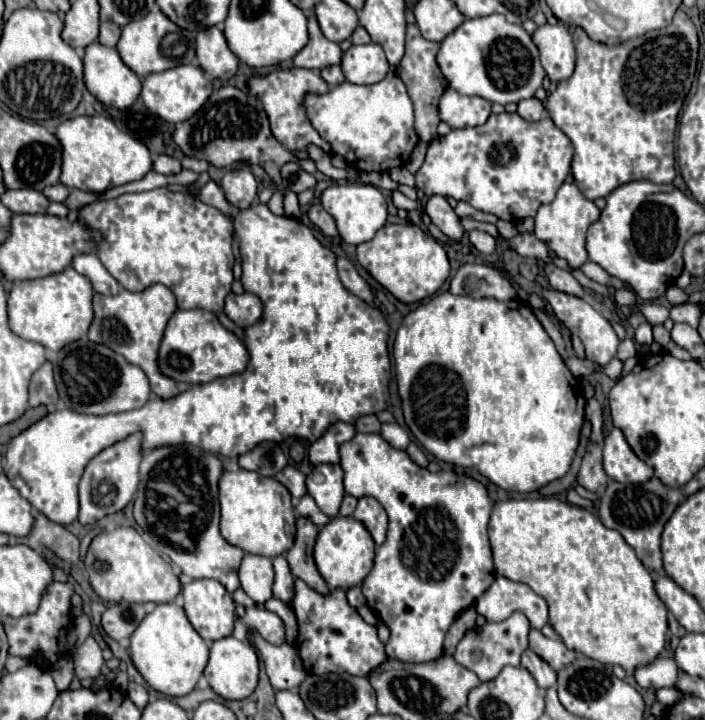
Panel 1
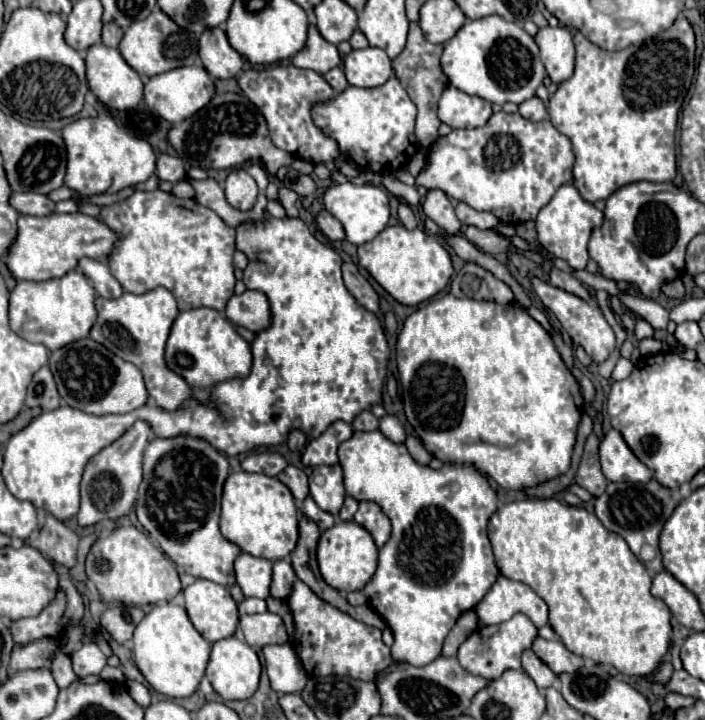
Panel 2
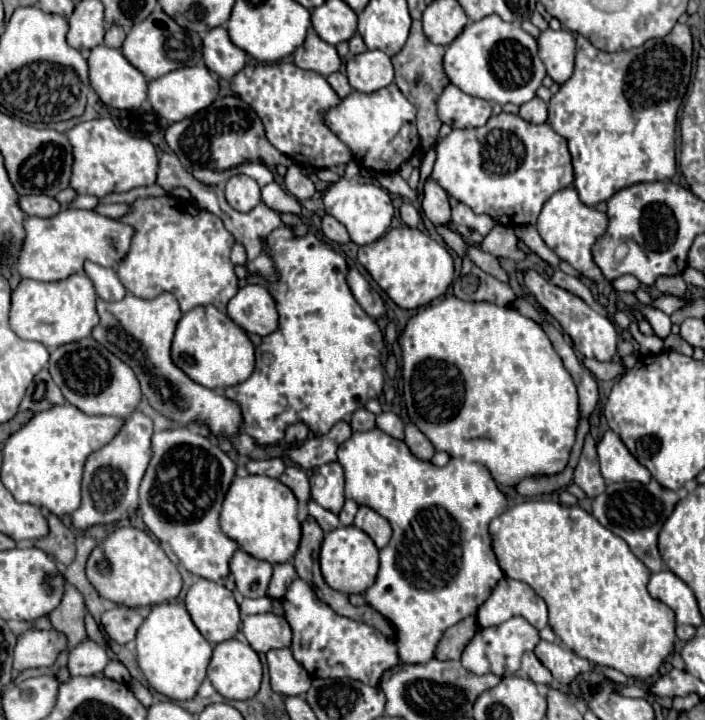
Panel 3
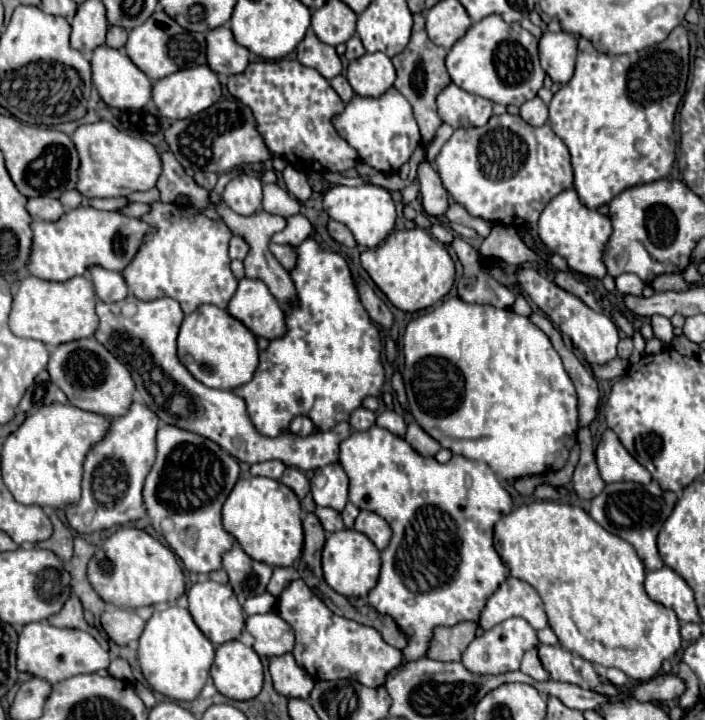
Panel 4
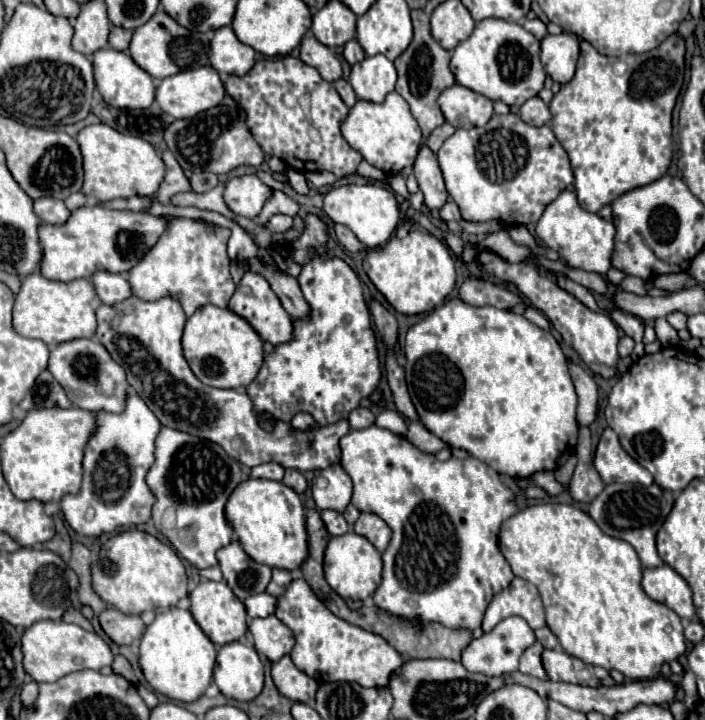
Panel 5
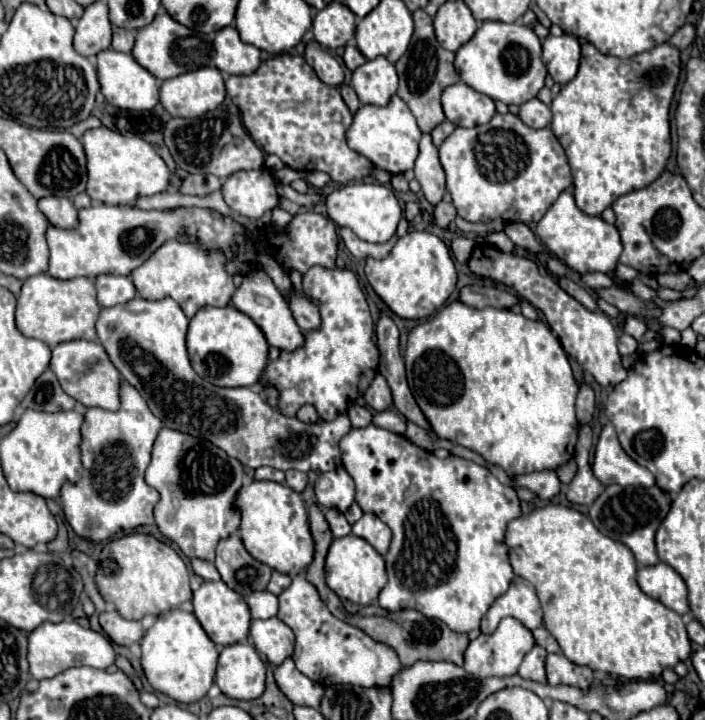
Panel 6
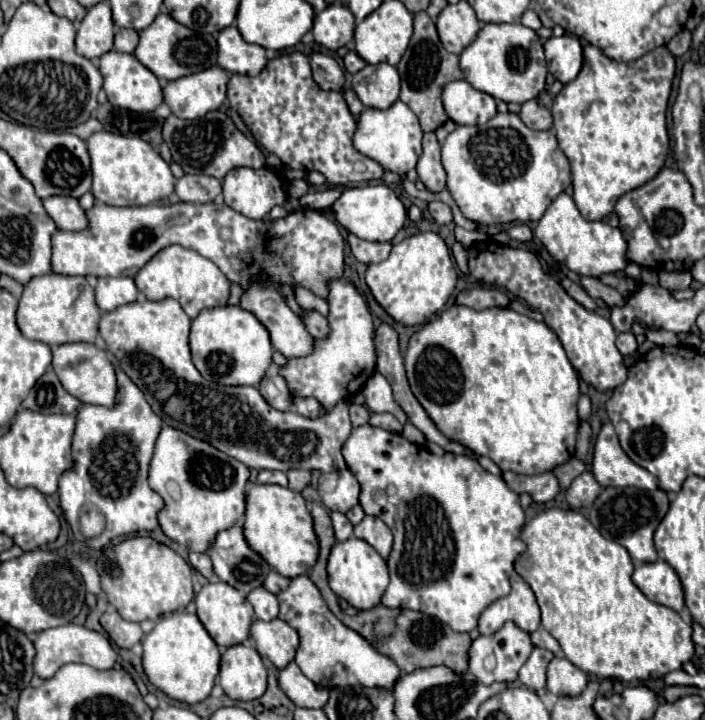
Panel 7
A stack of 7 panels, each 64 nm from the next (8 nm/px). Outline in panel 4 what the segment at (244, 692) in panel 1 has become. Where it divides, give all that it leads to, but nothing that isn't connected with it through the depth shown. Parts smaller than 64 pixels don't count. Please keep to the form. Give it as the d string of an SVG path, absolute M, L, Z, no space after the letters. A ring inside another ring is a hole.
M240 640L224 642L216 648L216 658L210 668L210 676L218 692L230 700L252 700L262 690L262 662L254 648L244 646Z

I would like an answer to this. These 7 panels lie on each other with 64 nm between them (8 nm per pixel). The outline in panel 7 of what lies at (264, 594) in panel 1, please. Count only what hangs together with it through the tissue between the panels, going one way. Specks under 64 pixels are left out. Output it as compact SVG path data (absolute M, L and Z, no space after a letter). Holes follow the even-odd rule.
M238 526L220 532L208 556L212 558L216 576L240 590L244 596L262 586L270 572L268 562L248 546L242 536L242 528Z

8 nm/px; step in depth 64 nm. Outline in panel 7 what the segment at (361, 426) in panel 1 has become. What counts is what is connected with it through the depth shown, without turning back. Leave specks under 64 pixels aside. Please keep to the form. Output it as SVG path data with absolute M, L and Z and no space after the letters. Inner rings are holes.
M350 404L350 420L352 420L354 428L364 426L370 420L370 410L366 406L360 406L360 404Z

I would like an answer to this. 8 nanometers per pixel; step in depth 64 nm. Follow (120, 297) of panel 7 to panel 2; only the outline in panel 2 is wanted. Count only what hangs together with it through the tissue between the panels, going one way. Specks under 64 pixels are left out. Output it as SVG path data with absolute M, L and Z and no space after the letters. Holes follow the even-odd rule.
M82 258L78 262L78 270L92 282L94 290L102 298L118 298L122 294L120 282L110 274L110 268L104 260Z

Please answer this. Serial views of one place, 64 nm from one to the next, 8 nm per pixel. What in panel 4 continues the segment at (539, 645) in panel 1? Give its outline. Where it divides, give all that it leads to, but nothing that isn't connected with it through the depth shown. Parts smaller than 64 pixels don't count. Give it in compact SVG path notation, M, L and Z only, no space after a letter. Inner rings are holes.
M540 644L538 646L538 654L540 654L542 666L550 672L552 680L576 684L580 688L588 688L588 690L604 693L609 696L615 696L628 690L600 682L594 666L588 660L572 654L570 650L564 650L562 646Z

